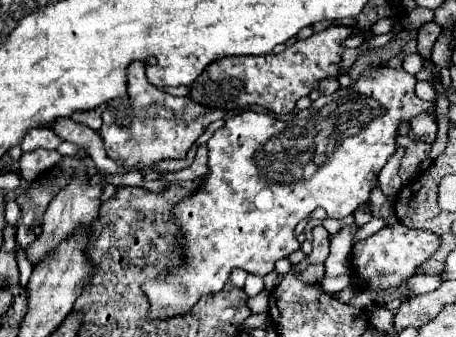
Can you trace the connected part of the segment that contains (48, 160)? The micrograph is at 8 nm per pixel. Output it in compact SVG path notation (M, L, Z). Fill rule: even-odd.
M36 150L32 154L22 156L20 160L20 174L22 178L32 184L38 176L46 174L50 168L58 166L58 160L62 160L62 156L58 152L50 152L50 150Z

